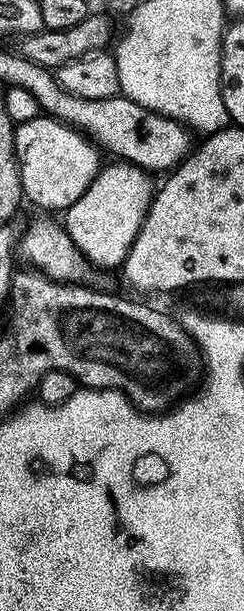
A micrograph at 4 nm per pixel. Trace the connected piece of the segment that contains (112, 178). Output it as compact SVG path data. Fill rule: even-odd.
M124 160L110 163L110 166L109 163L102 165L97 179L89 185L87 192L79 196L79 200L75 200L75 204L71 204L63 214L63 227L71 240L97 268L120 267L124 263L155 193L155 182L140 166Z

